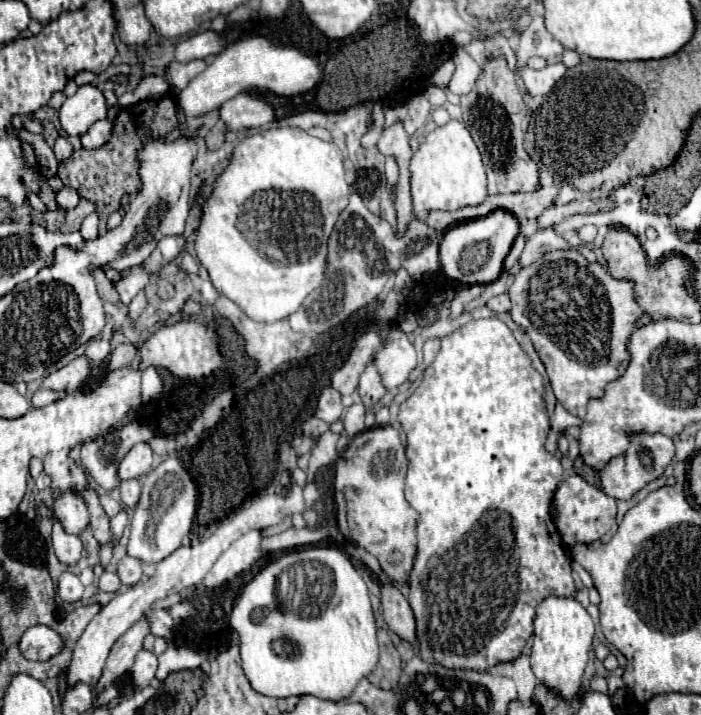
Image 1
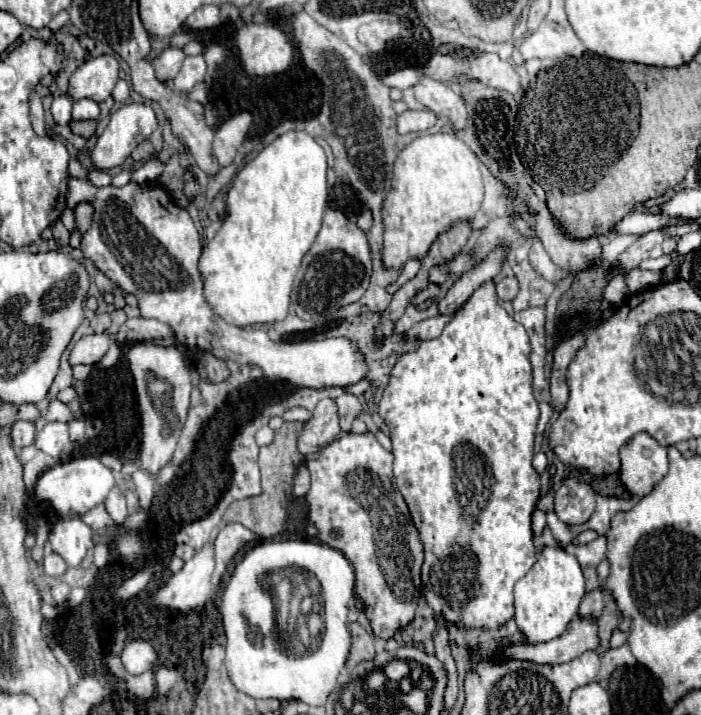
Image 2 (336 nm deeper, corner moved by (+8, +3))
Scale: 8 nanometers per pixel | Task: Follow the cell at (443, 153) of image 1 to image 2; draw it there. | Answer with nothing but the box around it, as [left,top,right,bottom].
[384,134,484,268]

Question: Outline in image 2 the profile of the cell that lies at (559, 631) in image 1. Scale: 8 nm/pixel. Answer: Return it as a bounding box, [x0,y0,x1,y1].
[514,548,584,642]

